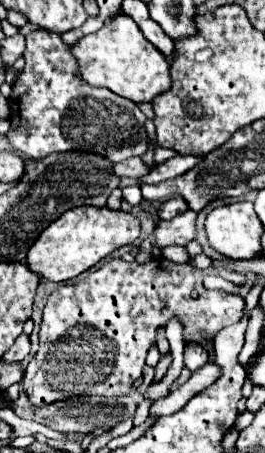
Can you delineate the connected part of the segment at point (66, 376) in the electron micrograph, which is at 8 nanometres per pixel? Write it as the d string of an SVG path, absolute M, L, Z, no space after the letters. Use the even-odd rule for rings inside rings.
M158 257L156 261L150 259L148 263L126 263L121 258L114 258L96 269L84 281L78 281L74 285L62 285L54 289L48 295L44 317L40 323L40 349L28 363L26 375L24 375L24 389L30 397L30 401L38 407L62 401L68 397L80 397L80 395L106 395L106 397L122 397L128 395L132 389L132 383L142 377L144 359L150 351L150 347L156 343L156 331L160 327L166 327L170 319L178 319L184 327L184 339L188 339L192 333L200 331L204 333L206 341L212 341L212 337L242 319L244 299L236 295L228 295L224 291L208 291L202 285L204 275L208 271L220 273L224 279L234 279L236 283L244 285L242 275L234 275L234 271L228 271L226 267L212 267L212 269L198 269L190 263L172 263L164 257ZM198 291L198 299L192 299L190 293Z

